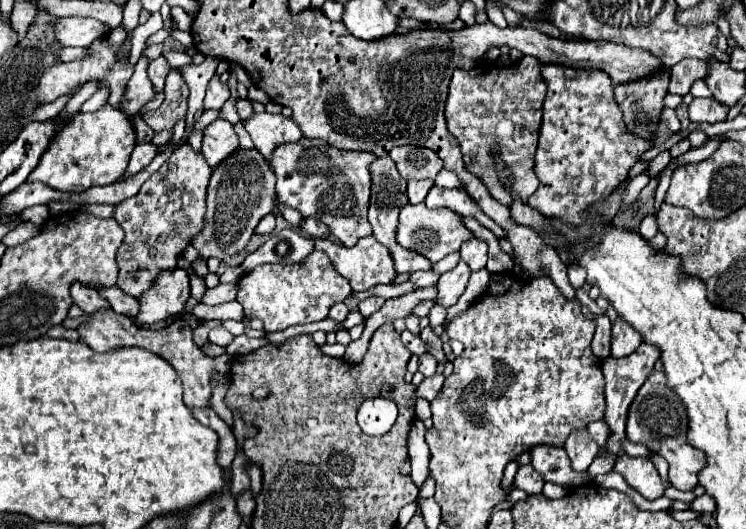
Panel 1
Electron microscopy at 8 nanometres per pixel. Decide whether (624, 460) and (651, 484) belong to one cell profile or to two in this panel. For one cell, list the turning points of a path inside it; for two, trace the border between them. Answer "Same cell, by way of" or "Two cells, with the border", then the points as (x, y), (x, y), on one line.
Same cell, by way of (635, 474)

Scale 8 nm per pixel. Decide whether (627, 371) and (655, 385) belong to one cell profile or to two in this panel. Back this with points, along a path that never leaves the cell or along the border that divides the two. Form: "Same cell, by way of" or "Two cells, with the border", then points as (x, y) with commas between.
Two cells, with the border (626, 438), (627, 411), (630, 410), (637, 391), (643, 386), (643, 383), (654, 369)

